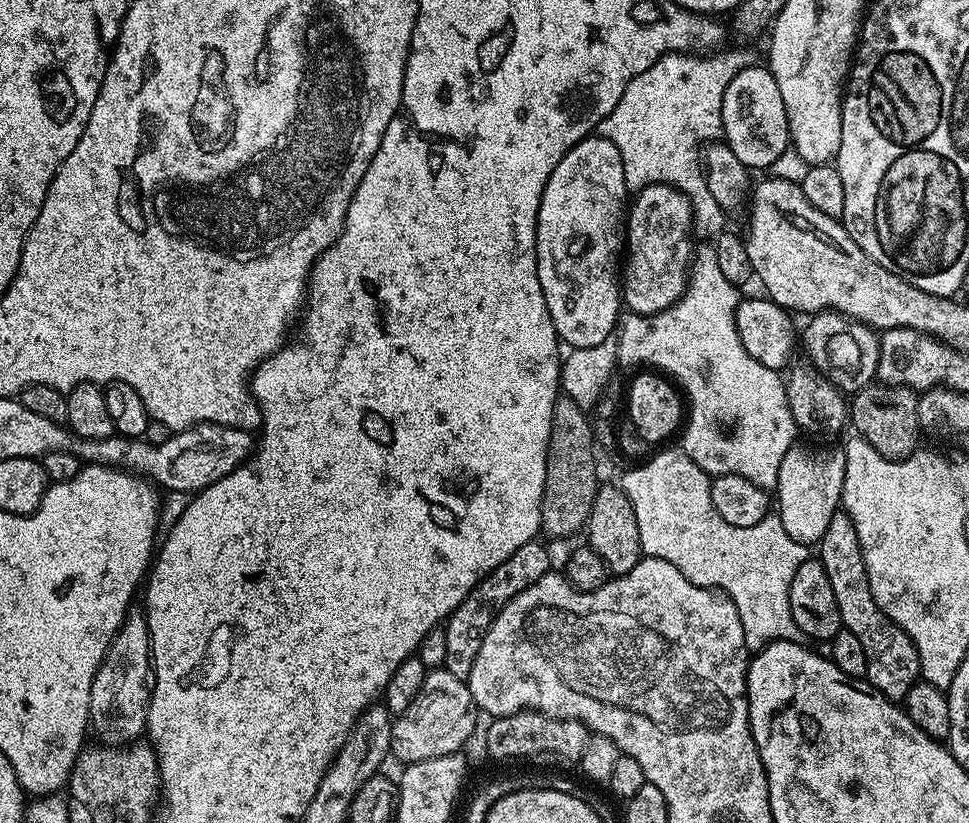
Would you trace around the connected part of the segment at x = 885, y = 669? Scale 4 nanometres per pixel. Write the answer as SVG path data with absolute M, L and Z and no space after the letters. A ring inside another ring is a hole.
M839 510L833 515L818 543L818 549L820 565L826 570L826 578L830 578L830 587L834 589L834 599L838 601L841 625L848 628L850 634L856 635L866 650L868 683L874 685L888 700L902 702L910 686L921 679L918 650L906 630L898 627L878 606L870 590L862 546L858 542L858 530L854 530L854 522L847 512Z

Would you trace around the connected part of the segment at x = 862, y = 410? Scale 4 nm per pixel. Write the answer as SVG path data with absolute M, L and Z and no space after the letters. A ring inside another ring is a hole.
M873 382L855 393L850 400L850 424L856 427L855 435L870 442L878 454L887 460L903 460L917 451L922 434L918 418L917 393L905 384Z

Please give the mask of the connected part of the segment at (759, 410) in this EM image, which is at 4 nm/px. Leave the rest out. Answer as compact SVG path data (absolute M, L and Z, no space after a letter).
M708 242L701 244L704 245L695 249L690 265L688 289L674 307L653 316L639 316L637 312L628 312L619 321L618 331L614 336L616 358L621 365L644 363L644 366L651 366L667 374L683 389L687 403L688 400L692 403L692 413L689 416L687 413L686 416L682 451L704 472L741 475L755 486L772 490L776 486L779 464L794 445L794 425L788 409L786 380L777 369L762 366L762 362L746 354L746 346L742 346L736 326L736 308L742 299L741 289L726 282L722 269L718 266L715 247Z

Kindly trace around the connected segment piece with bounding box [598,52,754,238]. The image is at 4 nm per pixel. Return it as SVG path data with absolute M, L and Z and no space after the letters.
M667 52L662 58L658 58L658 62L654 62L654 66L650 66L650 70L642 70L642 74L638 74L638 78L634 78L630 82L630 86L626 86L626 90L622 90L622 98L618 98L618 106L614 106L614 110L610 110L610 114L606 114L606 118L602 118L598 132L599 135L605 136L610 142L614 142L614 146L618 146L618 154L622 154L622 170L626 178L626 186L629 193L635 194L640 189L650 186L651 184L668 184L671 188L677 188L682 194L686 194L686 198L692 203L692 222L694 225L695 235L700 238L715 238L725 231L726 214L722 210L722 206L718 206L718 202L714 202L714 197L710 195L710 186L706 186L706 178L704 177L704 169L700 166L700 151L697 146L703 145L705 142L716 142L724 135L722 122L722 98L729 86L730 80L742 69L751 65L754 58L748 52L728 52L725 56L721 54L696 54L689 55L687 52Z

